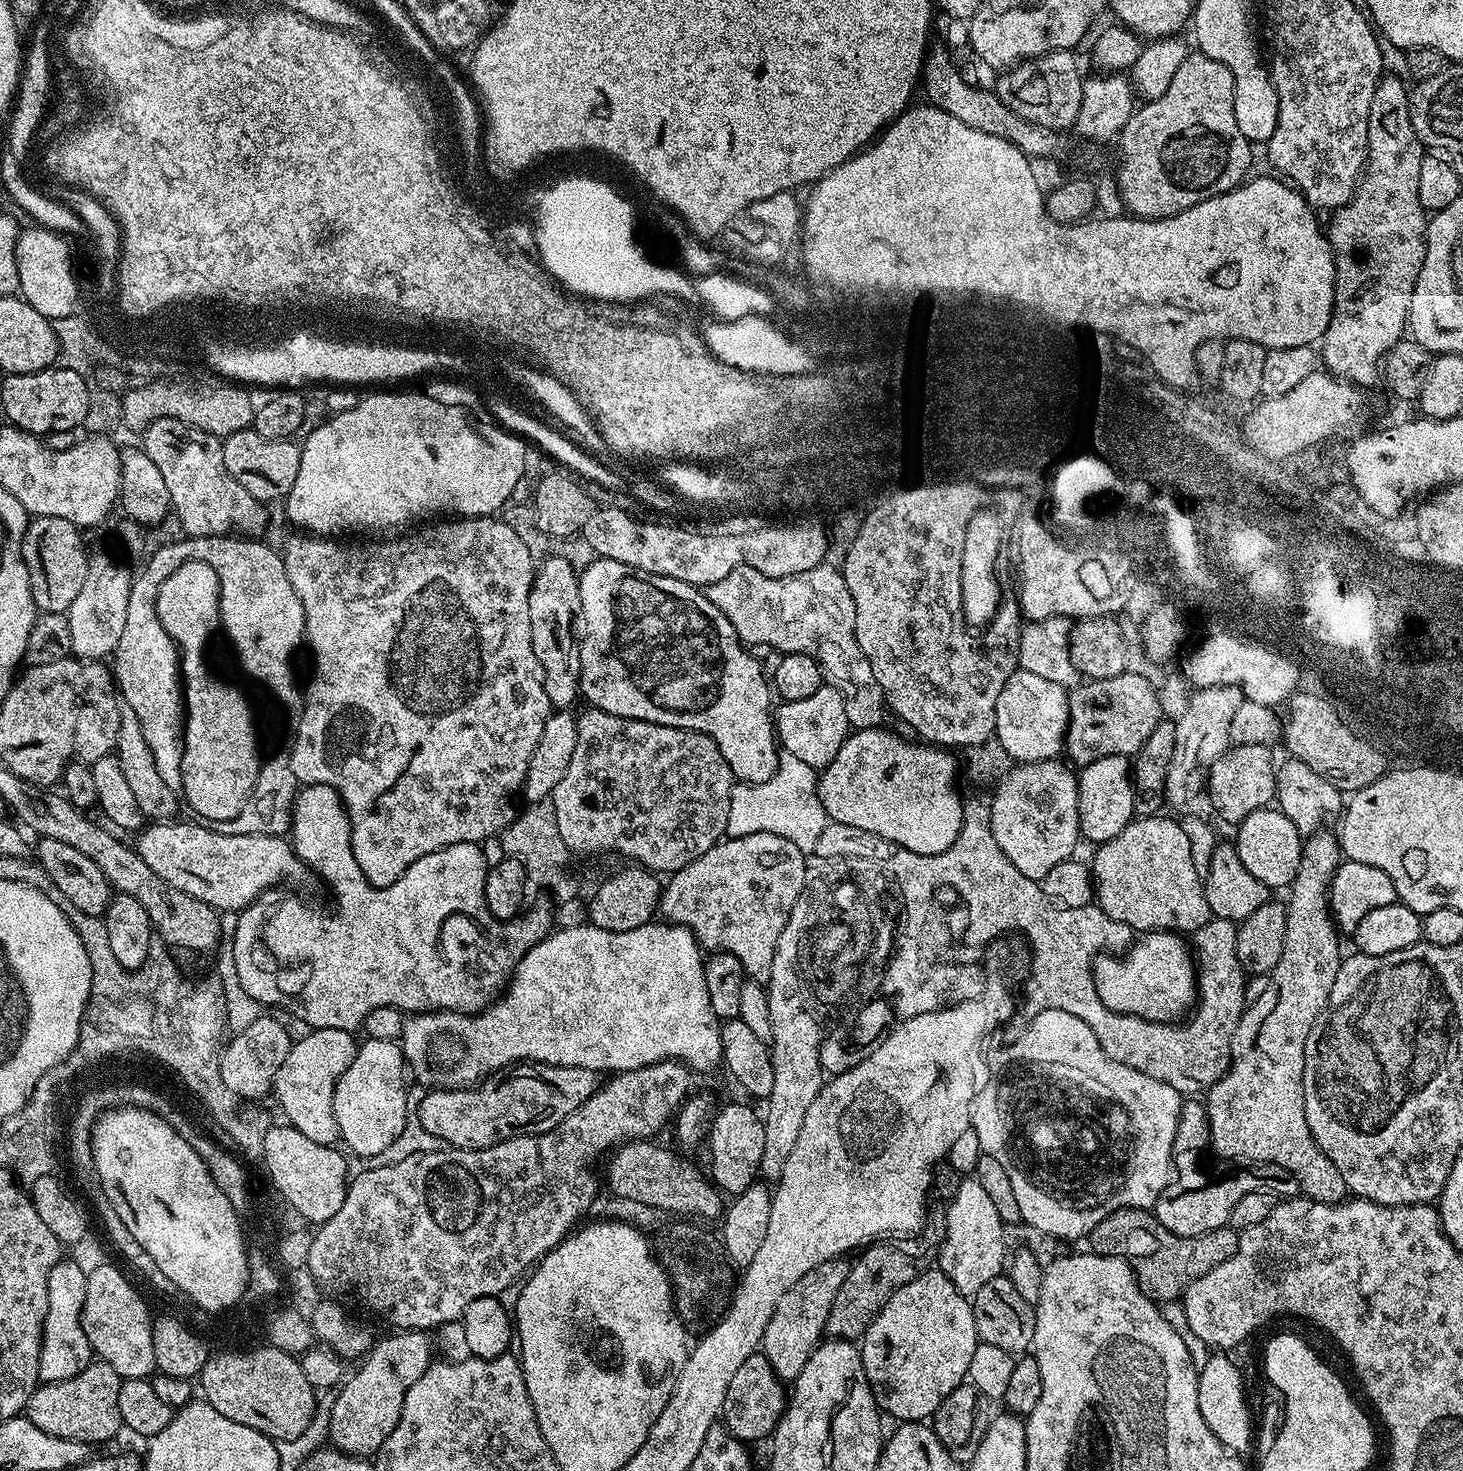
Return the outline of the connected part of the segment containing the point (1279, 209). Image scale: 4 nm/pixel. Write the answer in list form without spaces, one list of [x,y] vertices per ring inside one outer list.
[[[927,102],[921,104],[921,108],[912,106],[901,112],[899,116],[895,117],[895,119],[879,133],[878,139],[875,142],[869,143],[867,147],[857,152],[856,155],[852,156],[846,162],[842,162],[842,166],[838,166],[833,172],[827,172],[822,179],[815,181],[812,193],[810,194],[810,200],[808,204],[803,205],[802,208],[802,226],[808,230],[808,268],[812,268],[812,276],[820,276],[820,280],[828,280],[828,284],[836,284],[838,290],[858,290],[859,292],[874,290],[875,288],[881,288],[882,290],[915,290],[915,288],[932,288],[934,290],[978,290],[981,293],[999,293],[1000,296],[1010,296],[1016,300],[1024,300],[1024,304],[1035,306],[1035,308],[1044,308],[1045,314],[1050,314],[1053,317],[1060,316],[1060,325],[1062,325],[1064,321],[1071,322],[1072,324],[1093,324],[1093,326],[1107,326],[1108,331],[1110,332],[1117,331],[1124,334],[1126,340],[1138,342],[1138,346],[1148,352],[1148,357],[1153,358],[1157,370],[1161,371],[1164,377],[1171,380],[1173,383],[1183,384],[1186,389],[1189,387],[1190,381],[1192,380],[1191,376],[1195,377],[1197,375],[1196,351],[1198,350],[1198,346],[1202,346],[1207,340],[1217,339],[1218,334],[1224,334],[1220,332],[1232,332],[1228,334],[1288,332],[1288,338],[1286,338],[1287,346],[1315,345],[1317,342],[1324,339],[1326,326],[1330,326],[1332,303],[1334,302],[1334,286],[1336,285],[1336,271],[1334,270],[1332,248],[1328,245],[1325,229],[1322,227],[1322,224],[1319,224],[1319,222],[1316,221],[1317,213],[1314,211],[1312,205],[1309,204],[1295,188],[1285,183],[1283,179],[1277,178],[1275,175],[1272,175],[1273,177],[1260,176],[1257,180],[1249,179],[1247,182],[1241,183],[1239,186],[1233,188],[1231,192],[1222,192],[1219,196],[1211,196],[1206,202],[1198,202],[1194,206],[1190,206],[1178,214],[1167,216],[1165,220],[1142,220],[1133,218],[1128,214],[1123,214],[1124,216],[1112,216],[1109,220],[1089,218],[1079,224],[1059,224],[1058,222],[1054,222],[1054,218],[1050,218],[1050,214],[1044,209],[1045,189],[1040,189],[1040,184],[1036,181],[1036,172],[1032,169],[1033,161],[1025,156],[1022,150],[1018,150],[1018,146],[1006,142],[1006,138],[994,138],[994,134],[982,134],[982,130],[974,130],[974,126],[966,126],[966,122],[958,122],[958,118],[946,114],[946,110],[938,110]]]

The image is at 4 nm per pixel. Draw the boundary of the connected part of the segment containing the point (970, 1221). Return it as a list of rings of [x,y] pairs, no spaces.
[[[975,1178],[961,1179],[958,1194],[947,1205],[948,1221],[944,1224],[944,1241],[940,1244],[939,1271],[954,1282],[956,1289],[969,1298],[975,1296],[990,1278],[1001,1275],[1006,1264],[1004,1231],[1006,1225],[998,1218],[998,1209],[990,1203],[986,1190]]]

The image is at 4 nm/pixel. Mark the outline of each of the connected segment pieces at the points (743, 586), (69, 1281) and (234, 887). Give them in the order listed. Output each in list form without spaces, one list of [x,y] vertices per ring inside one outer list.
[[[825,562],[814,570],[802,570],[802,574],[770,578],[740,564],[726,578],[709,584],[706,595],[726,614],[745,645],[765,644],[765,649],[781,654],[806,654],[820,663],[825,685],[842,694],[846,718],[853,729],[879,728],[885,723],[884,691],[856,641],[854,598],[850,598],[839,567]]]
[[[61,1258],[50,1270],[48,1279],[48,1309],[42,1334],[42,1350],[38,1370],[43,1383],[66,1382],[66,1378],[74,1378],[74,1374],[82,1374],[88,1364],[93,1363],[94,1353],[86,1338],[86,1330],[82,1330],[82,1306],[86,1302],[85,1265],[75,1264],[68,1258]]]
[[[152,822],[139,829],[134,847],[142,862],[170,886],[186,890],[221,913],[239,913],[262,893],[277,886],[292,886],[303,878],[306,865],[284,836],[222,834],[203,823]]]

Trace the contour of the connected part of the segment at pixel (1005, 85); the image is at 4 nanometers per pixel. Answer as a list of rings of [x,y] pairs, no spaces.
[[[1068,50],[1047,52],[1044,56],[1033,56],[1030,60],[1012,65],[997,75],[994,85],[996,96],[1002,98],[1014,114],[1026,118],[1026,122],[1057,130],[1071,129],[1082,110],[1082,86],[1085,81],[1085,77],[1080,76],[1080,64],[1072,55]]]

